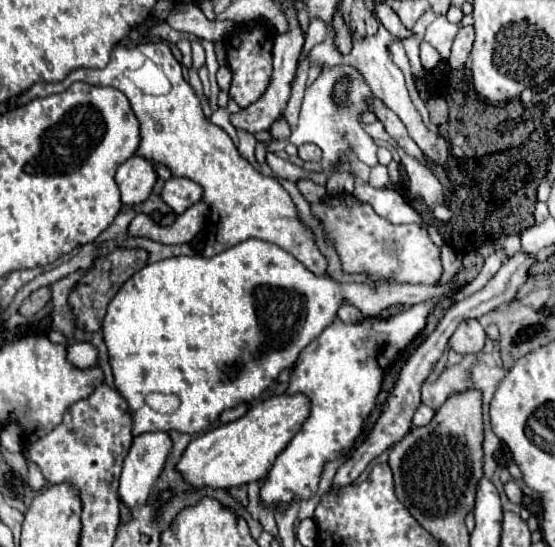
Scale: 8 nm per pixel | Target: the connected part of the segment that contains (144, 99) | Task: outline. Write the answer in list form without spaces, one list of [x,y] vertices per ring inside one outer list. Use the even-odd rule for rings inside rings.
[[[143,42],[134,48],[117,44],[110,55],[110,63],[108,63],[104,69],[76,69],[76,71],[72,71],[64,81],[58,81],[58,83],[36,83],[36,85],[32,85],[32,87],[26,91],[26,95],[20,99],[20,103],[30,101],[32,97],[46,97],[46,95],[52,95],[52,93],[60,93],[60,91],[68,89],[68,85],[70,85],[72,81],[88,81],[90,85],[110,85],[110,87],[120,89],[120,91],[128,97],[128,101],[130,101],[130,105],[132,105],[132,109],[134,109],[134,113],[136,113],[136,117],[138,117],[138,121],[140,121],[140,131],[142,131],[142,143],[140,143],[138,155],[148,157],[148,159],[152,159],[154,163],[168,165],[174,175],[178,175],[178,177],[188,177],[188,179],[192,179],[192,181],[196,181],[196,183],[200,183],[200,185],[204,187],[204,201],[206,201],[206,203],[210,205],[210,209],[212,209],[212,213],[210,213],[210,223],[208,223],[208,231],[210,231],[212,237],[214,237],[216,249],[222,251],[224,247],[228,249],[228,247],[232,247],[232,245],[236,245],[236,243],[240,243],[240,241],[246,241],[246,239],[250,239],[250,237],[256,237],[256,239],[262,239],[262,241],[276,243],[276,245],[282,247],[284,251],[292,253],[292,255],[294,255],[300,263],[304,263],[312,273],[316,273],[318,277],[324,277],[326,267],[328,267],[328,265],[326,265],[326,257],[324,257],[324,255],[320,253],[320,249],[316,247],[316,239],[314,239],[312,229],[300,219],[300,213],[298,213],[298,209],[296,209],[296,205],[294,205],[290,193],[280,185],[280,181],[278,181],[276,177],[266,177],[266,175],[262,175],[260,171],[256,171],[256,169],[238,153],[238,149],[236,149],[236,145],[232,143],[232,139],[230,139],[220,127],[216,127],[214,123],[210,123],[210,121],[204,117],[204,113],[202,113],[202,109],[200,109],[200,101],[198,101],[194,89],[184,81],[184,77],[182,77],[182,67],[180,67],[180,63],[174,59],[174,55],[172,55],[172,51],[170,51],[170,47],[168,47],[166,43]],[[144,61],[160,63],[162,73],[164,73],[164,75],[168,77],[168,81],[170,81],[170,91],[168,91],[166,95],[146,95],[142,89],[138,89],[138,87],[128,79],[126,71],[128,71],[128,69],[138,69],[138,67],[142,67]],[[156,121],[162,123],[162,131],[160,131],[160,133],[156,131]]]

